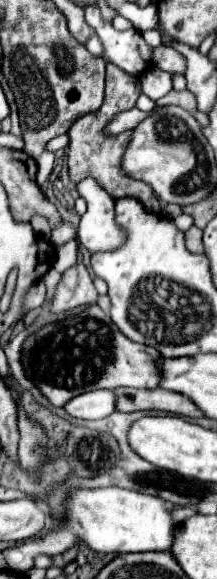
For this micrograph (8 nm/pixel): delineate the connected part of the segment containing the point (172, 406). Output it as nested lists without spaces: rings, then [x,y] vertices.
[[[117,388],[113,390],[117,396],[119,412],[137,412],[137,410],[161,410],[187,418],[201,418],[201,410],[193,406],[193,402],[177,392],[169,392],[163,388],[137,390],[137,388]]]

